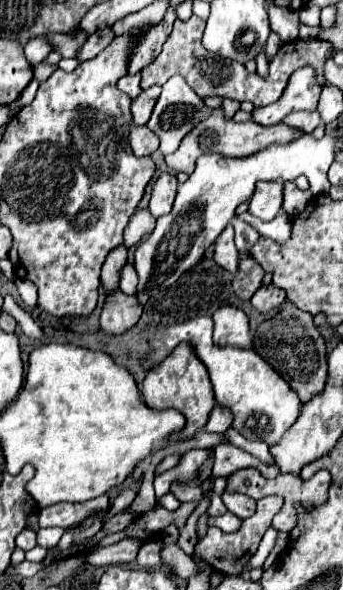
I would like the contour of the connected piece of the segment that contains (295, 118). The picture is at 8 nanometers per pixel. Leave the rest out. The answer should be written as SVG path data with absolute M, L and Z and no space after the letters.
M316 110L299 111L293 112L286 116L283 120L283 123L308 134L322 123L322 119L320 118L320 114Z

